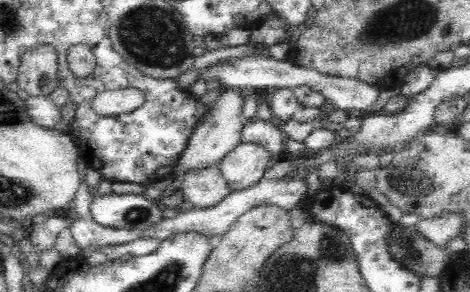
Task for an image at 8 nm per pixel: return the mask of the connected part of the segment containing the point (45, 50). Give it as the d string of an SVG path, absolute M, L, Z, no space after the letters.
M36 46L22 56L17 82L24 97L50 94L57 88L57 56L52 47Z

